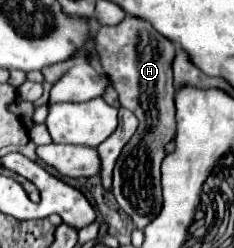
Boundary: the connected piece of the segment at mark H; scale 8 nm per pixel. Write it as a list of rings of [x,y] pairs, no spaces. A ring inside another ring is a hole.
[[[126,17],[120,25],[100,27],[96,31],[96,51],[104,71],[110,75],[114,89],[118,91],[120,105],[130,109],[140,125],[132,139],[124,145],[114,165],[114,189],[118,205],[132,217],[136,229],[144,229],[162,209],[162,187],[160,187],[160,165],[166,155],[164,145],[176,135],[176,109],[172,85],[172,59],[174,45],[152,29],[150,23]]]

